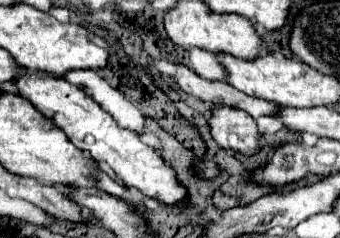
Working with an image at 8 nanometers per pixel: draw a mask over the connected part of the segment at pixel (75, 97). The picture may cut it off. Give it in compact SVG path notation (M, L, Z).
M30 72L30 78L22 78L22 82L18 82L18 90L20 96L30 100L42 114L50 116L54 124L66 132L66 136L70 138L70 142L74 142L74 146L90 152L90 156L96 162L108 164L128 188L136 188L144 196L156 198L158 202L164 202L168 206L176 206L188 200L188 192L178 182L174 168L168 166L156 154L154 148L144 144L136 132L120 128L116 120L100 104L96 104L84 90L72 86L66 80L42 78L40 74L34 72Z

